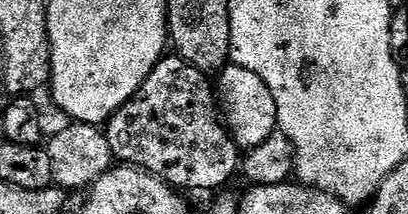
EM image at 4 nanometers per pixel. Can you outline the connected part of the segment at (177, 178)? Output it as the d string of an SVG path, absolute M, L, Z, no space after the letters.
M177 56L158 61L148 80L105 123L104 133L119 163L139 166L182 192L218 190L240 170L240 151L220 117L211 79Z

